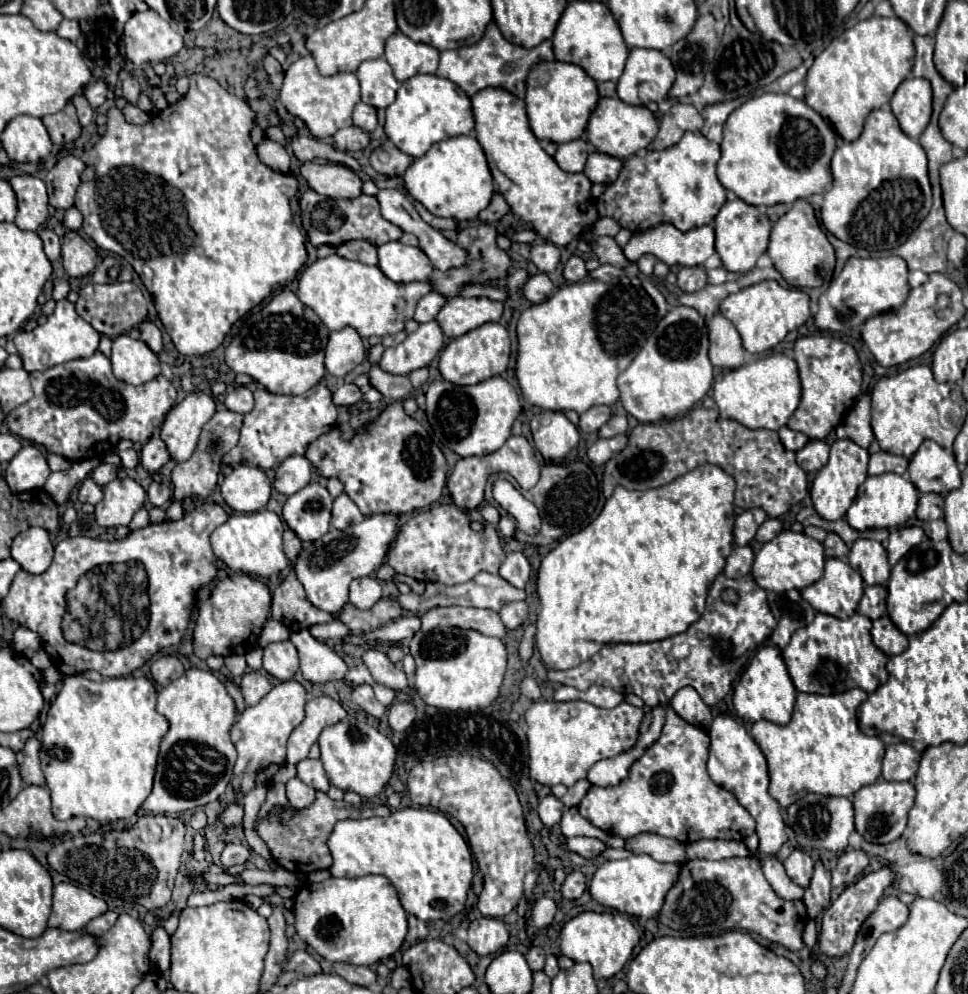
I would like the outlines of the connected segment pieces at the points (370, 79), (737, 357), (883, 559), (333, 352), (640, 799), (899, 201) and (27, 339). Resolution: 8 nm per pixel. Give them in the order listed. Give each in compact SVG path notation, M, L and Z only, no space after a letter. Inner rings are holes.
M385 58L365 60L357 68L361 82L361 100L375 108L387 108L399 90L399 82Z
M715 314L711 320L707 320L707 326L709 326L709 342L711 342L709 346L711 364L729 370L743 366L745 350L735 326L721 314Z
M855 540L849 554L849 564L855 570L861 570L861 578L867 586L887 584L891 566L887 562L887 550L875 540Z
M355 328L331 332L325 348L325 368L333 376L345 376L365 360L365 346Z
M667 706L667 722L661 738L631 766L629 778L611 788L591 786L577 810L593 826L623 840L643 832L661 834L683 844L701 838L743 840L755 832L755 820L729 790L711 782L707 772L707 754L707 732L685 722L671 706Z
M887 108L873 110L865 122L863 134L855 142L845 142L835 150L831 160L831 172L835 182L833 188L825 194L825 202L821 206L821 222L839 240L857 248L875 252L901 246L931 210L932 188L927 176L925 150L921 144L917 144L917 140L903 134L897 118Z
M59 300L55 306L55 312L47 318L47 322L43 326L37 326L33 332L19 332L13 342L17 346L19 356L23 358L23 368L27 372L33 372L33 370L47 370L47 368L51 368L55 364L63 364L67 360L93 356L93 352L99 346L99 338L101 338L101 334L89 322L79 318L73 302Z

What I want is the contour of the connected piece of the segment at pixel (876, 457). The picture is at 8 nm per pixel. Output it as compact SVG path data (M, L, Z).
M877 452L877 454L871 454L871 460L869 460L869 476L877 476L877 474L885 474L885 472L905 474L907 464L909 464L909 460L903 456L889 454L889 452Z

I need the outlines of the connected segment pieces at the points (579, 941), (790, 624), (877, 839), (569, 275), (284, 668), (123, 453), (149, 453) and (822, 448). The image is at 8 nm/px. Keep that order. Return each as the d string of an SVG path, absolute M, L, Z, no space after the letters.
M581 912L571 918L561 930L561 952L575 962L589 962L593 966L593 976L611 978L615 976L625 962L631 958L633 948L639 944L637 928L617 912Z
M799 590L769 592L767 600L773 616L777 618L777 628L771 634L771 642L779 648L785 648L795 630L811 624L815 610L801 598Z
M875 782L871 786L863 786L853 796L855 806L855 828L867 840L875 844L889 844L897 840L907 828L907 814L915 804L915 786L911 782Z
M571 256L565 266L563 266L563 278L567 282L581 282L587 276L587 268L585 268L585 260L579 256Z
M281 640L265 646L263 668L279 680L291 680L299 670L299 656L293 642Z
M113 448L112 452L121 456L123 468L135 468L135 466L139 464L139 454L137 454L133 448L129 448L127 450L117 450Z
M153 436L143 448L141 448L141 464L147 472L157 472L161 466L165 466L171 460L169 450L165 442L159 436Z
M809 440L805 448L797 452L797 462L805 472L817 472L827 464L829 446L823 440Z

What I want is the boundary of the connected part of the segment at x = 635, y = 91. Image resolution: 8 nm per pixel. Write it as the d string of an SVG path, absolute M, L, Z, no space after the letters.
M631 48L625 70L617 82L617 94L623 102L646 106L649 102L661 102L675 82L675 70L671 60L649 48Z

